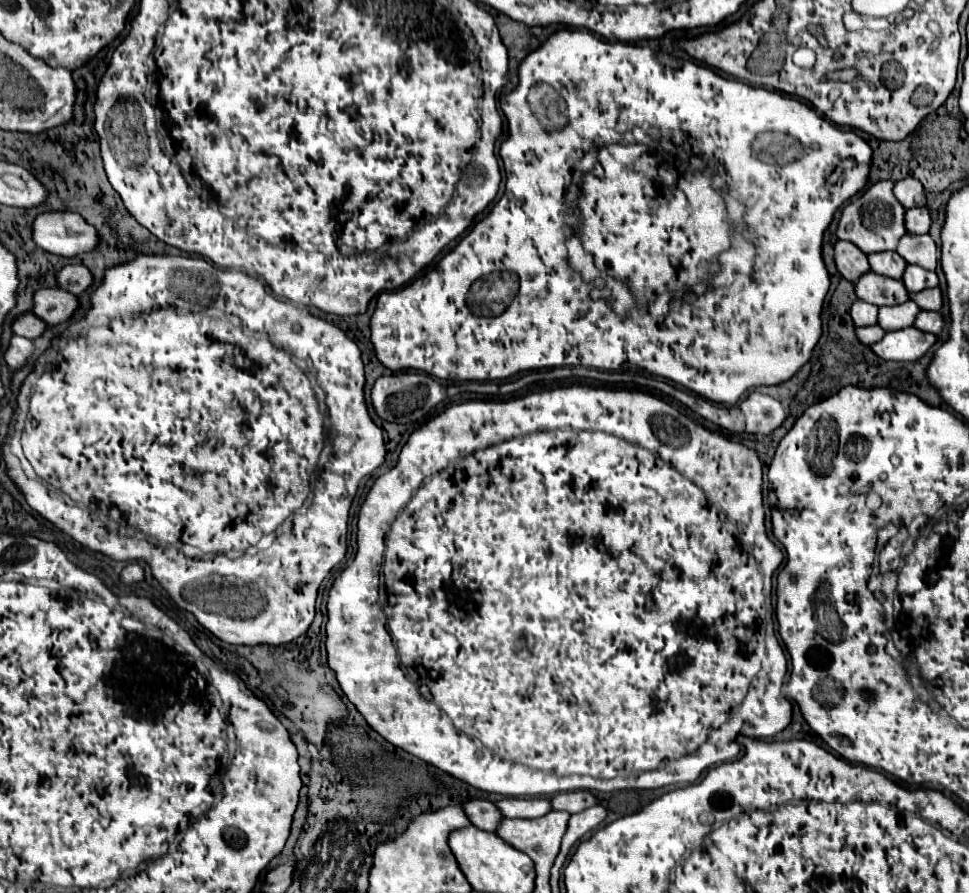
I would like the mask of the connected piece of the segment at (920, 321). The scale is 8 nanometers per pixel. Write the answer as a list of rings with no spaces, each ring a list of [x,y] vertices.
[[[921,312],[915,320],[915,328],[931,334],[941,334],[945,328],[945,318],[941,312]]]

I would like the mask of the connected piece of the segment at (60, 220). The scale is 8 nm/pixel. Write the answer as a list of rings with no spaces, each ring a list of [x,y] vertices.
[[[41,212],[33,222],[33,240],[43,250],[65,258],[95,252],[101,244],[97,228],[71,212]]]

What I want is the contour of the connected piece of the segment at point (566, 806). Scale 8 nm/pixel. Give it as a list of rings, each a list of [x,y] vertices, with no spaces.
[[[575,790],[575,792],[563,792],[563,794],[555,794],[551,798],[553,810],[567,810],[571,814],[575,812],[583,812],[585,808],[595,806],[599,800],[589,792],[589,790]]]

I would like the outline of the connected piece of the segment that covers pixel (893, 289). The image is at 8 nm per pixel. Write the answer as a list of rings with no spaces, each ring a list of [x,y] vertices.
[[[863,274],[855,284],[855,294],[859,300],[875,304],[875,306],[895,306],[909,300],[909,292],[905,290],[901,280],[883,278],[879,274]]]

